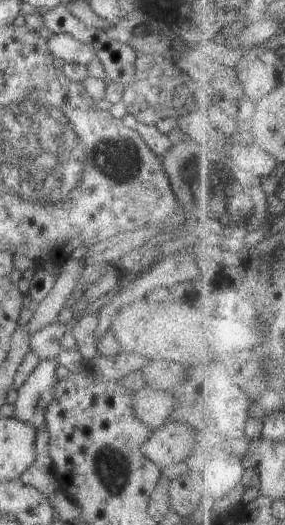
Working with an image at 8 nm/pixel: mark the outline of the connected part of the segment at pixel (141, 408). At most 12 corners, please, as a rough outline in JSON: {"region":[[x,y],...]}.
{"region":[[142,387],[132,395],[133,413],[148,428],[171,419],[169,393]]}

